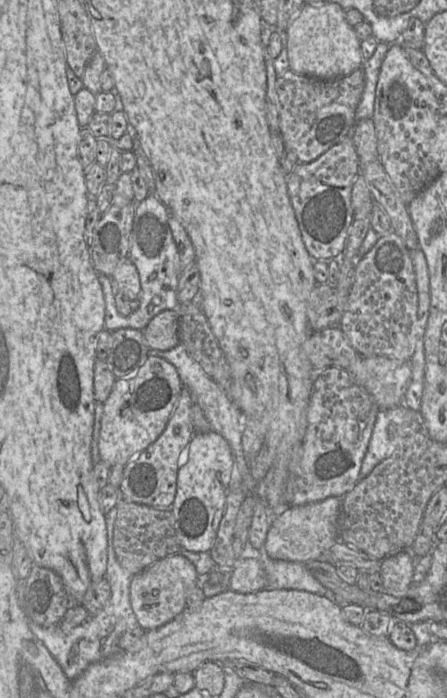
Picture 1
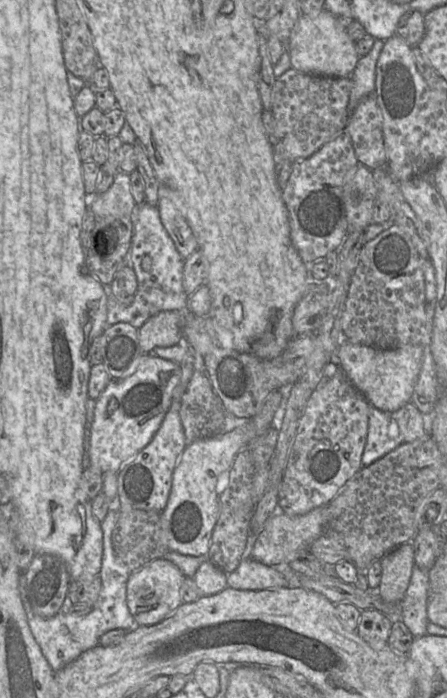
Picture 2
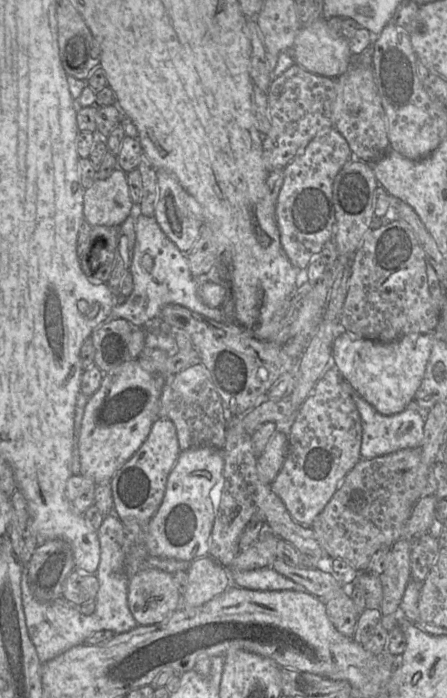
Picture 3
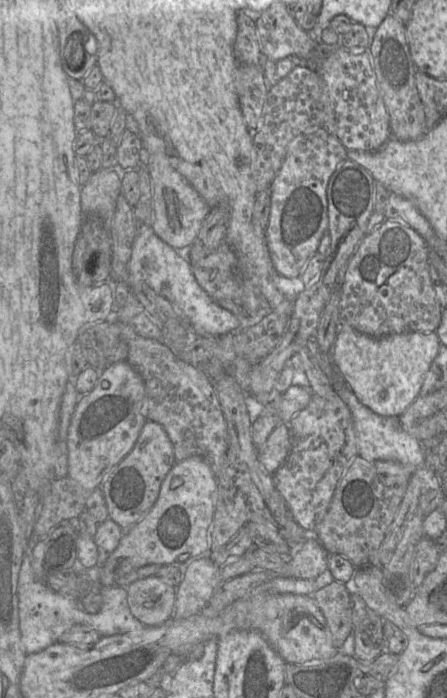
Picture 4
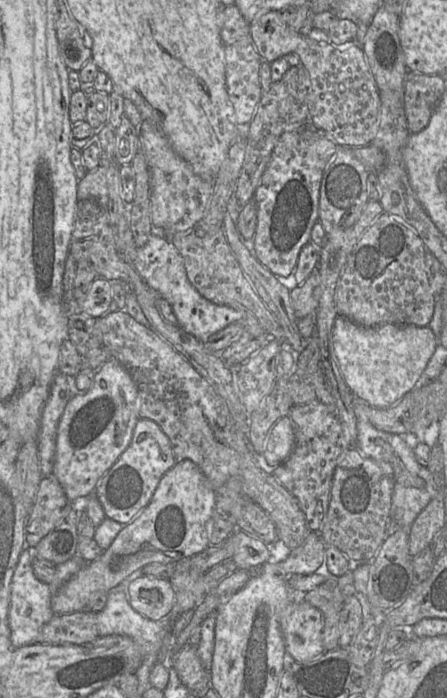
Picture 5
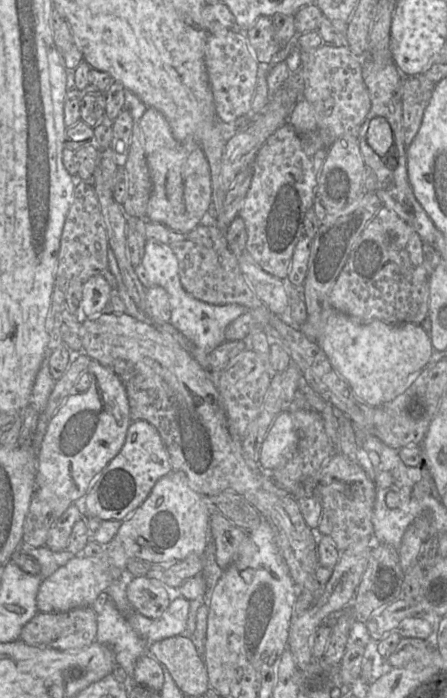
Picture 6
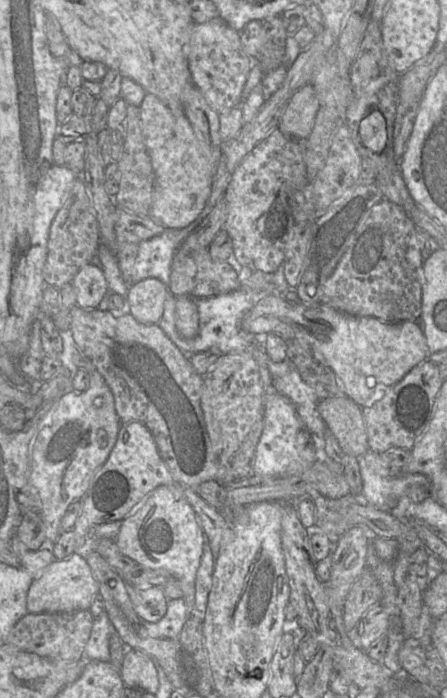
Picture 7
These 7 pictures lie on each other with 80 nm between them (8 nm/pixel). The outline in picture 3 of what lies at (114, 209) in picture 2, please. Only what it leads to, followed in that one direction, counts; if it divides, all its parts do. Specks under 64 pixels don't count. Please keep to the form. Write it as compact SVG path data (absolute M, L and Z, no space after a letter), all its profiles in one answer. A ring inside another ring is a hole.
M116 168L106 179L95 179L92 186L85 189L83 213L91 226L119 226L131 214L133 202L130 198L127 173Z

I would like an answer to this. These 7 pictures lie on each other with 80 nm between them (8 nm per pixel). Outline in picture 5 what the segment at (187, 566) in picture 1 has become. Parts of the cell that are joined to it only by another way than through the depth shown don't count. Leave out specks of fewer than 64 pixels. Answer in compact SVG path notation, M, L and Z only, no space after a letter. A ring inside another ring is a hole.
M142 575L130 582L127 596L136 612L148 619L160 620L172 610L176 591L170 580Z

